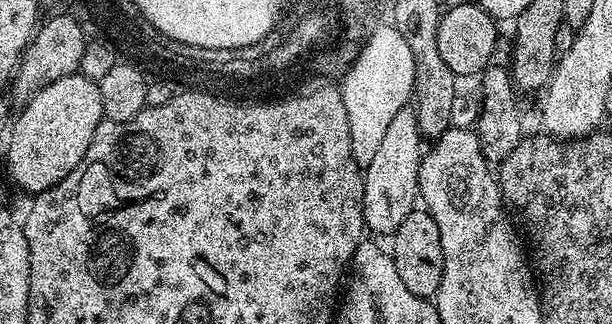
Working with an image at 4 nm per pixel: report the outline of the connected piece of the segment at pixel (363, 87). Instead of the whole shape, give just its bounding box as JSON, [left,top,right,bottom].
[339,24,414,168]

